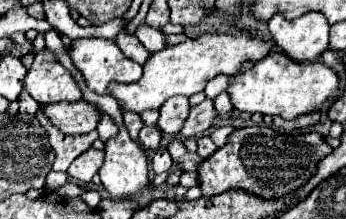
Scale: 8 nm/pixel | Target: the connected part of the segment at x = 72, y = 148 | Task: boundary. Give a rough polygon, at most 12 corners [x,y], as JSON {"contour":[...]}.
{"contour":[[41,111],[55,151],[53,171],[67,171],[75,157],[87,151],[97,133],[69,137],[57,131]]}

